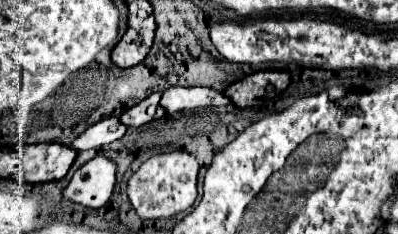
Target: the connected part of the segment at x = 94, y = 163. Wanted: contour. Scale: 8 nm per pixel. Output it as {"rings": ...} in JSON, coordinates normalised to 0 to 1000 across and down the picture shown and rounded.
{"rings":[[[244,662],[204,722],[188,731],[173,791],[158,808],[158,842],[224,893],[259,885],[289,799],[289,697],[264,662]]]}

